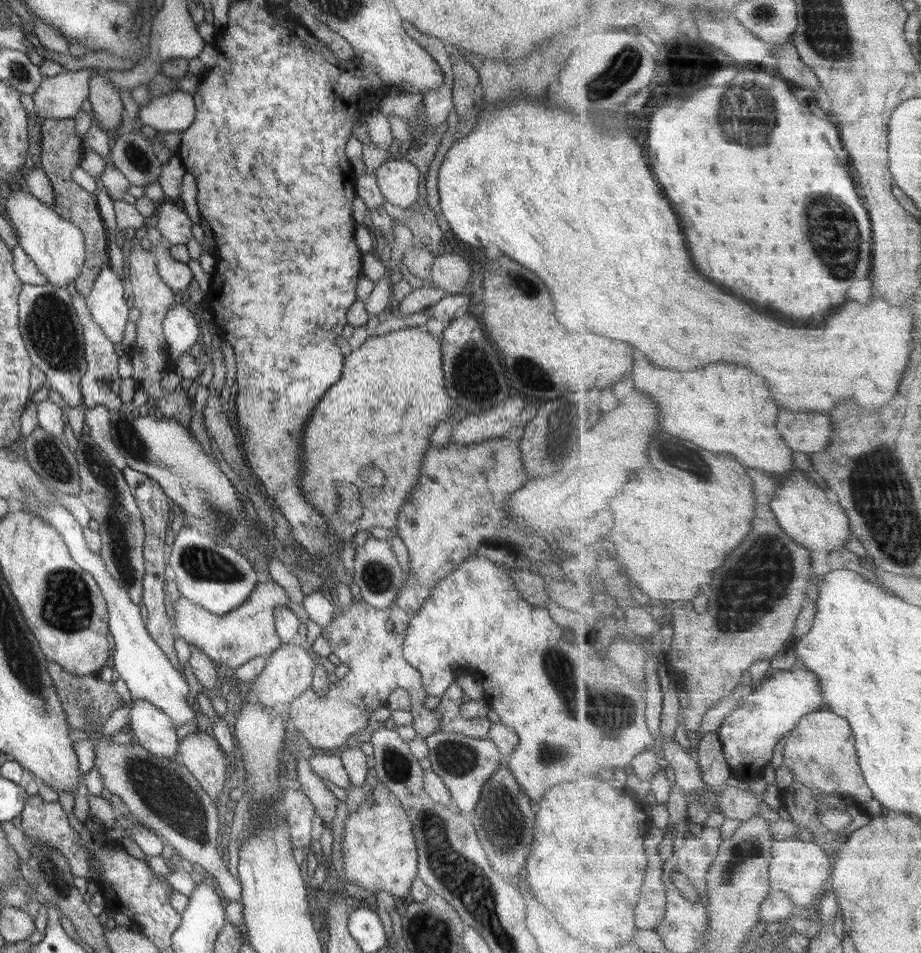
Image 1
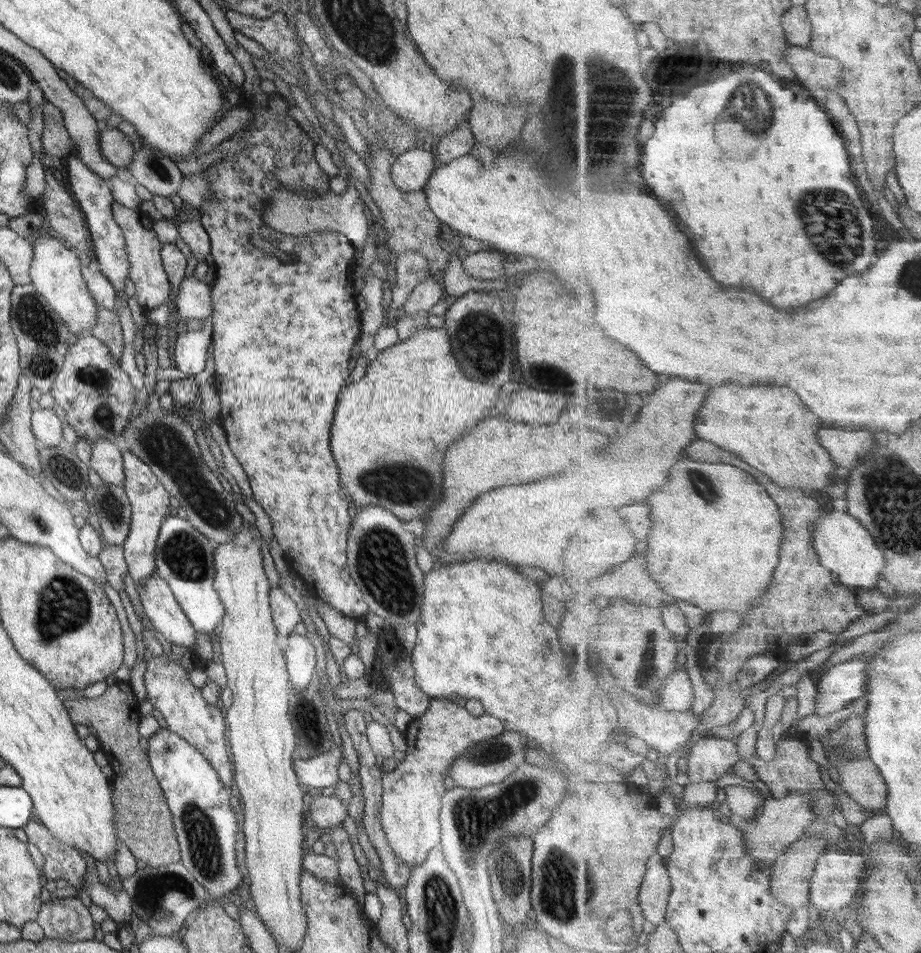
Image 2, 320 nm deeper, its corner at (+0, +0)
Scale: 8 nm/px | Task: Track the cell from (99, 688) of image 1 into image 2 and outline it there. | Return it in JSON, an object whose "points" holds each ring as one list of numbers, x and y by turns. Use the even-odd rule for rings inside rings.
{"points":[[116,682,98,697,63,697,62,703,73,724,89,725,95,730,100,750,106,755,108,765,112,768,111,806,114,810,118,840,125,844,136,861,141,860,151,868,180,862,180,850,172,827,169,807,154,778,146,750,139,747,136,699,131,697,122,683]]}

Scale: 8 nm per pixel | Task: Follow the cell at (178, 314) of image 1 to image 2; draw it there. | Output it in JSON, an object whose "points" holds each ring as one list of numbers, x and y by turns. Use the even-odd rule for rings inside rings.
{"points":[[210,318,203,319,202,329,199,331,186,331,177,335,175,339,175,345,173,346,173,362,175,362,174,368,182,371,188,376,197,375,198,372,203,370,205,366,205,352,211,342,212,325,209,324]]}

